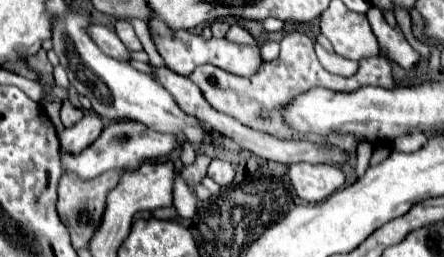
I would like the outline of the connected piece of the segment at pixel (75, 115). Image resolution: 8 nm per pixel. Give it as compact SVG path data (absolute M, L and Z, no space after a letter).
M69 101L63 103L63 107L61 107L61 121L63 121L65 127L75 125L77 121L81 121L81 117L83 117L83 113L73 103L69 103Z

